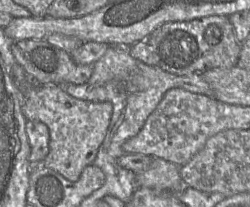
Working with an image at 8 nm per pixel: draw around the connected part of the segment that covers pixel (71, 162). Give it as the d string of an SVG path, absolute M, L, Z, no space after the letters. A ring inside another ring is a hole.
M34 83L31 88L26 89L22 112L27 120L40 121L49 129L49 152L41 165L75 182L79 179L83 169L91 165L97 156L110 124L113 105L110 102L90 102L72 97L65 91L63 84Z

